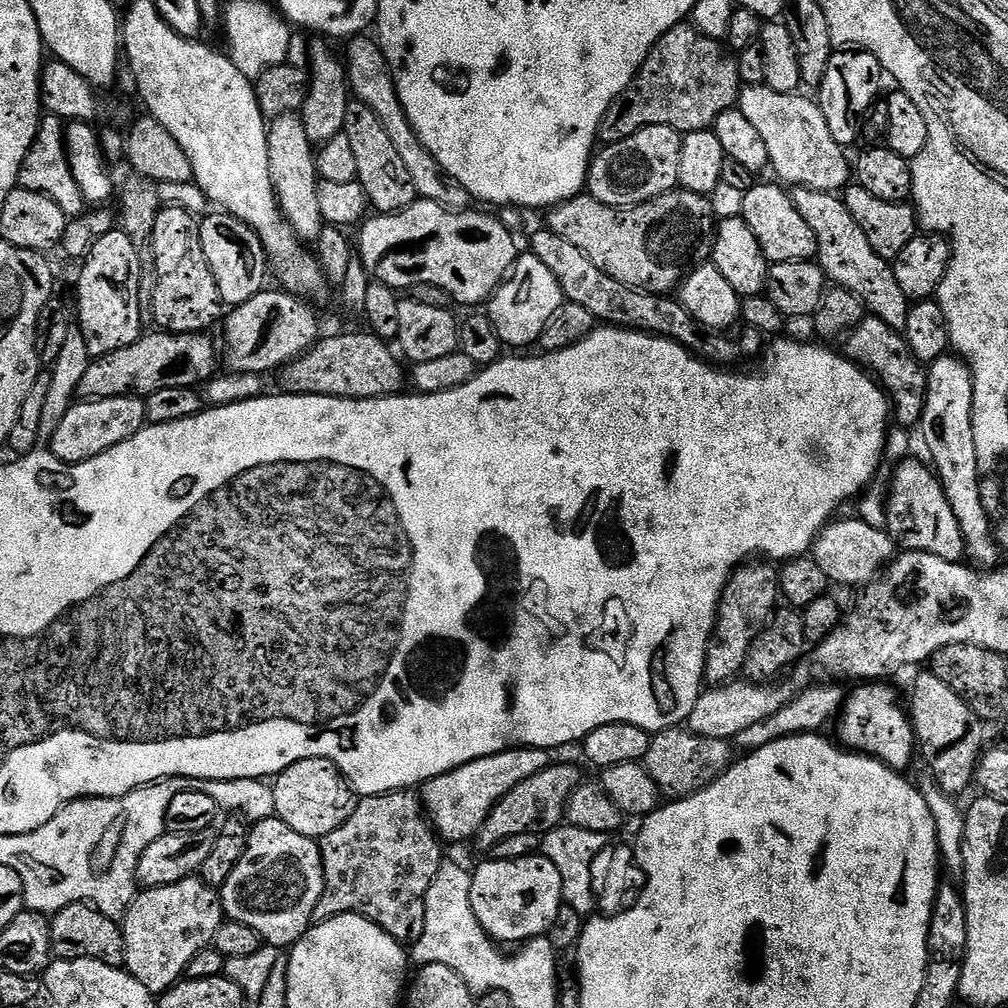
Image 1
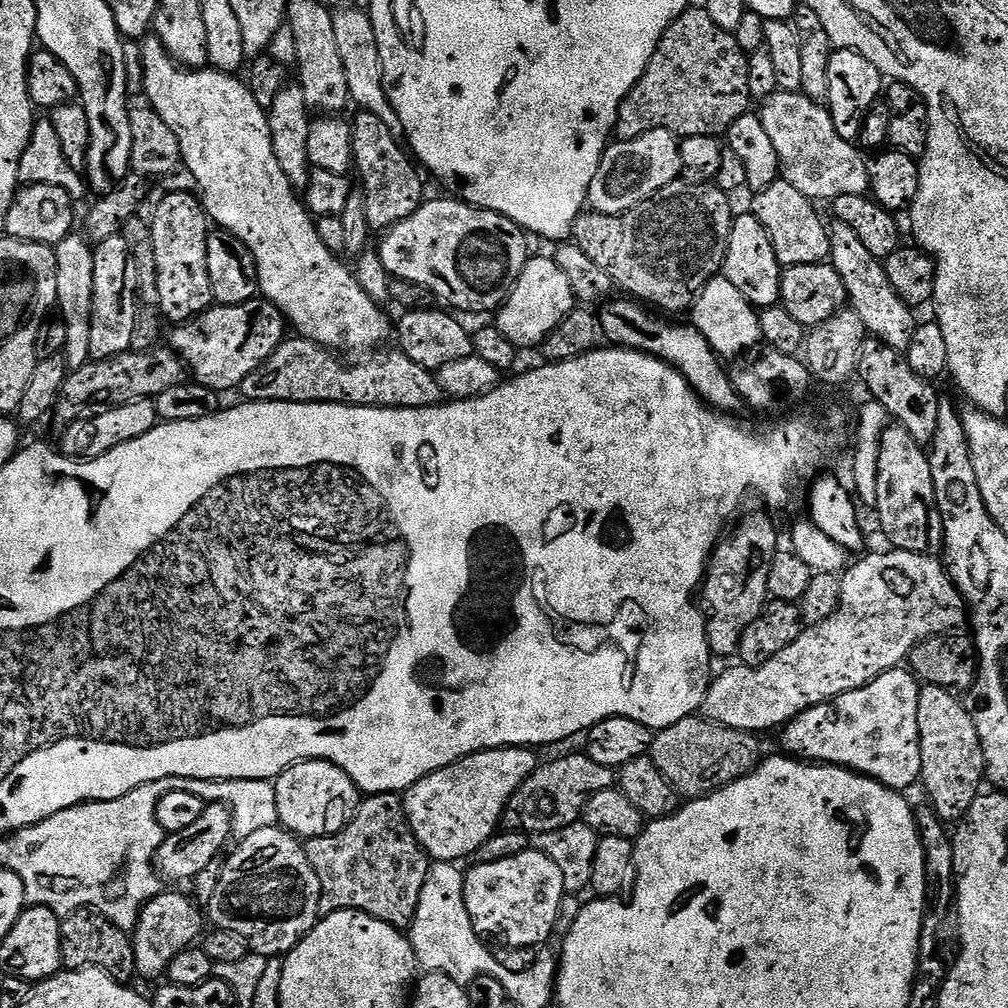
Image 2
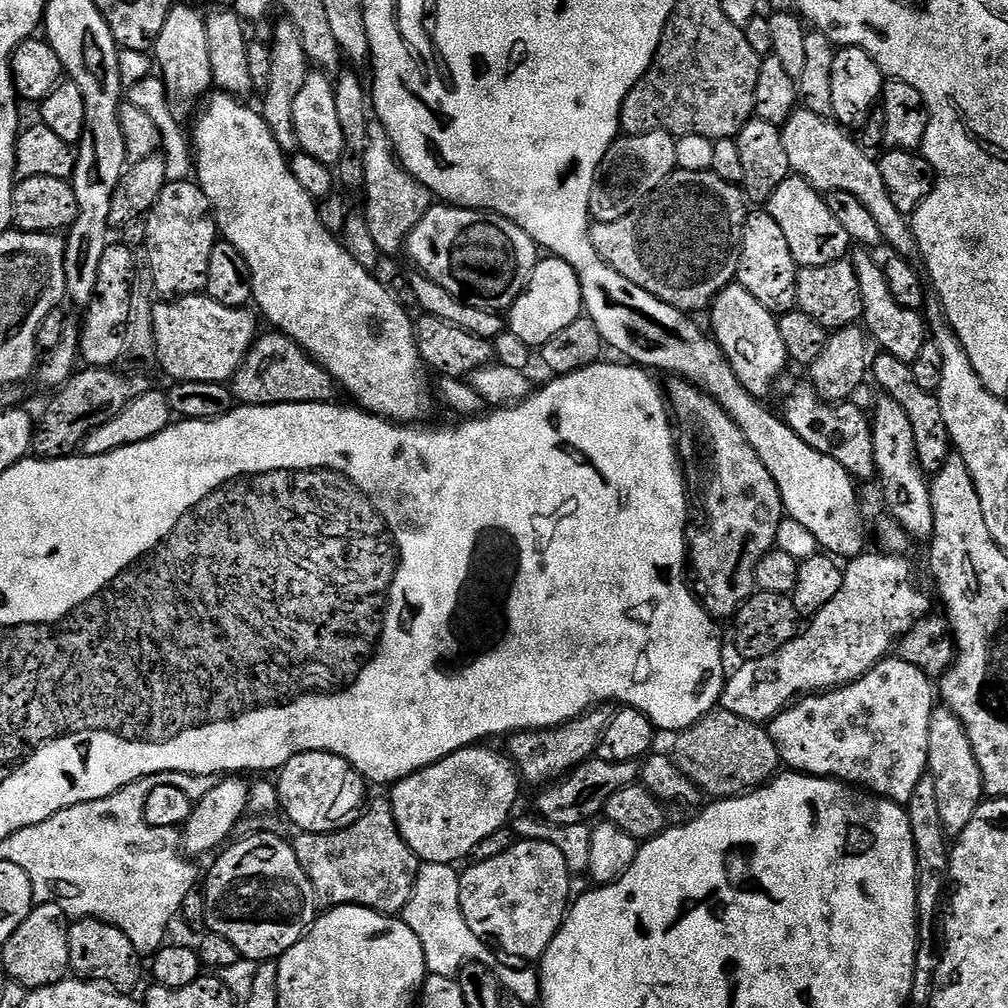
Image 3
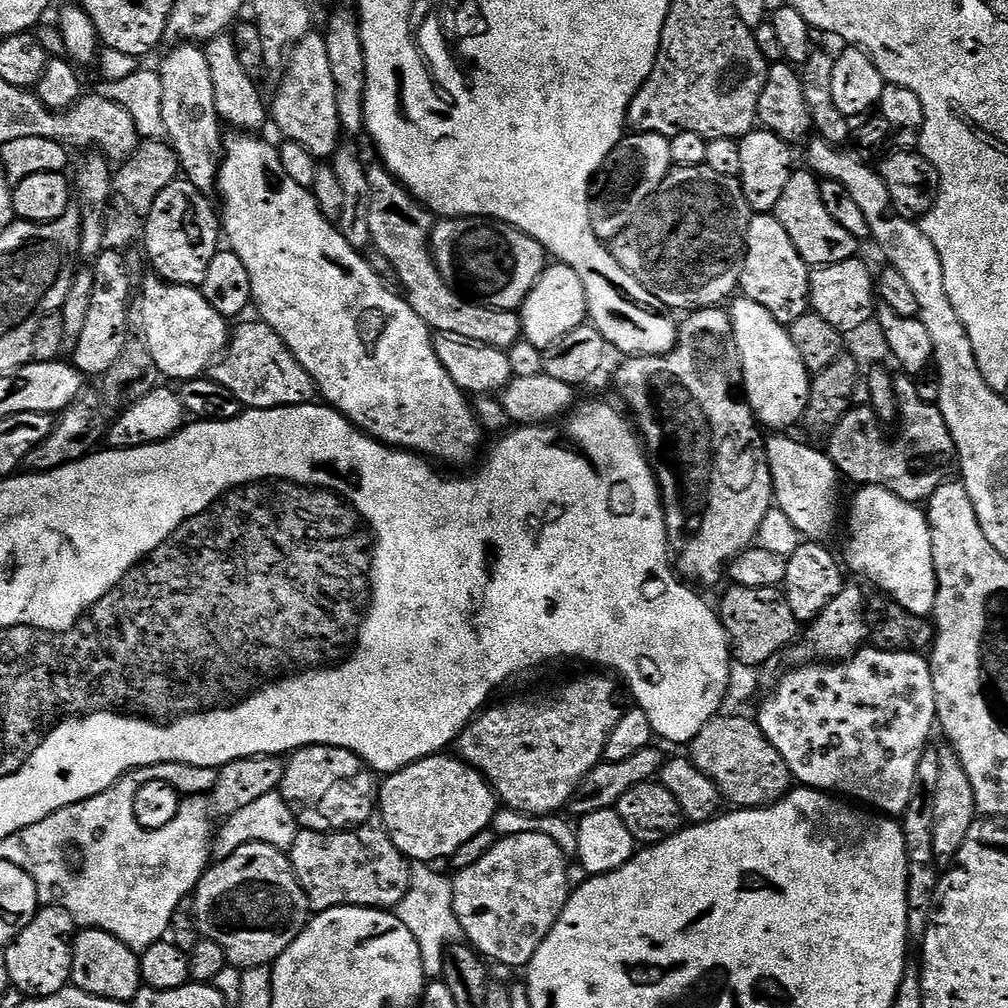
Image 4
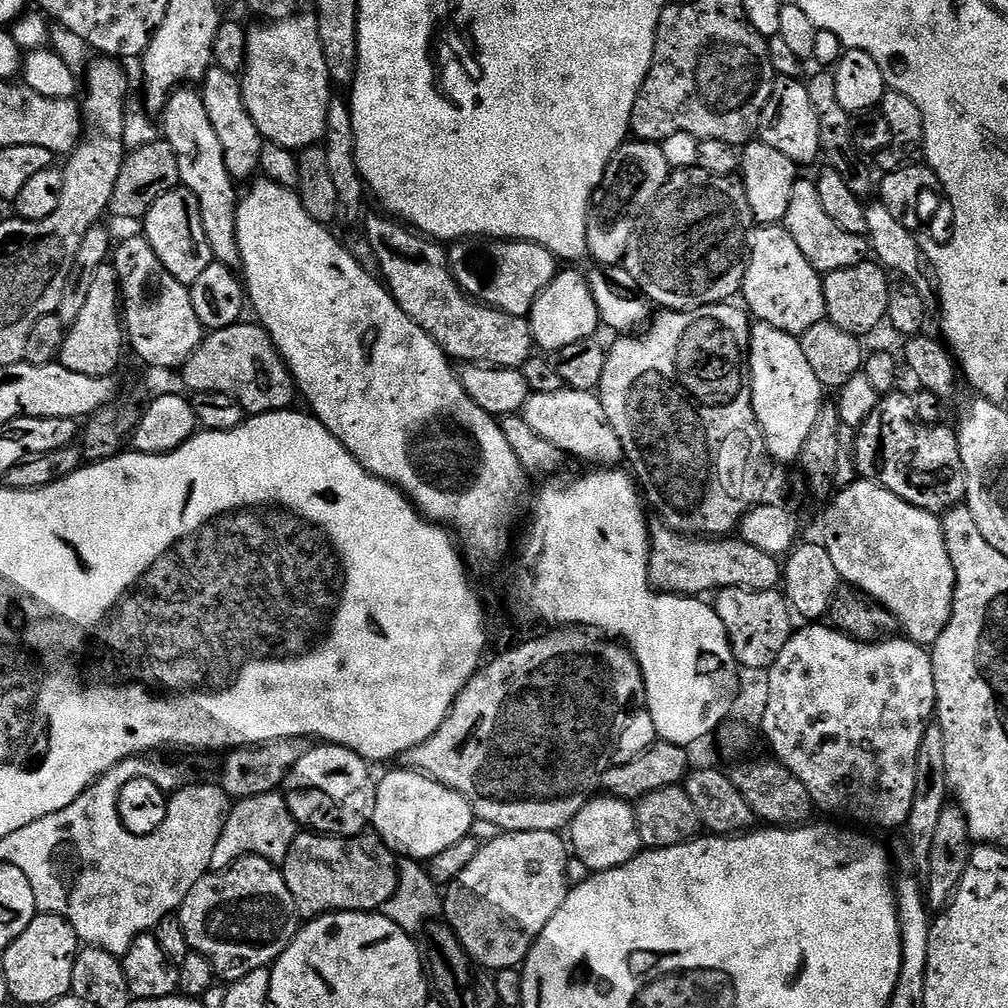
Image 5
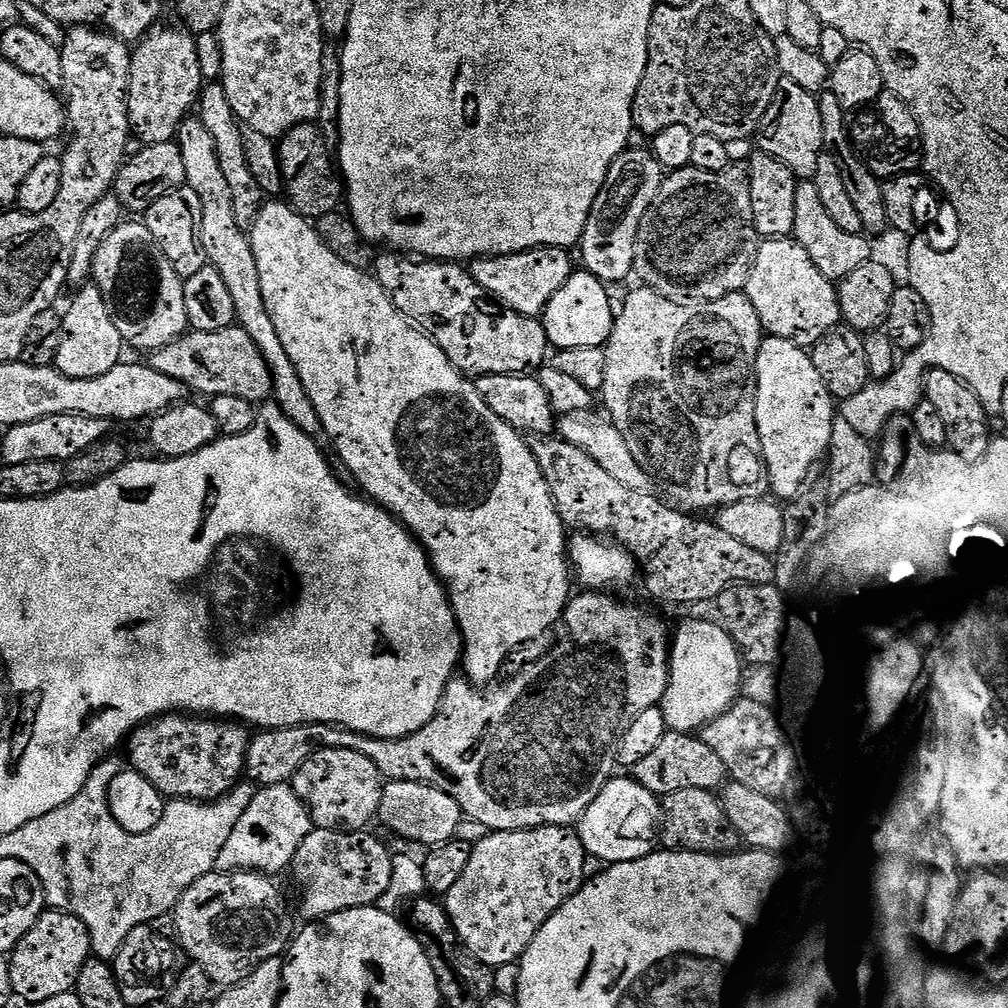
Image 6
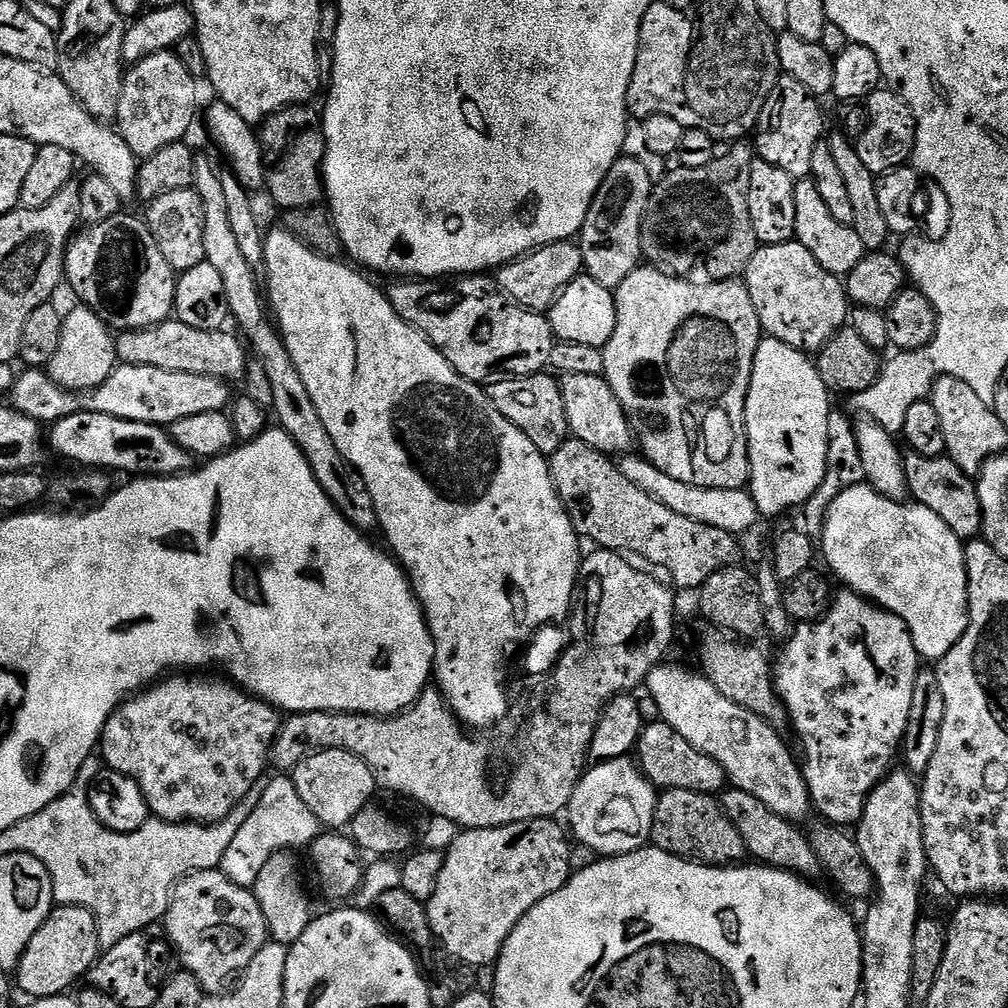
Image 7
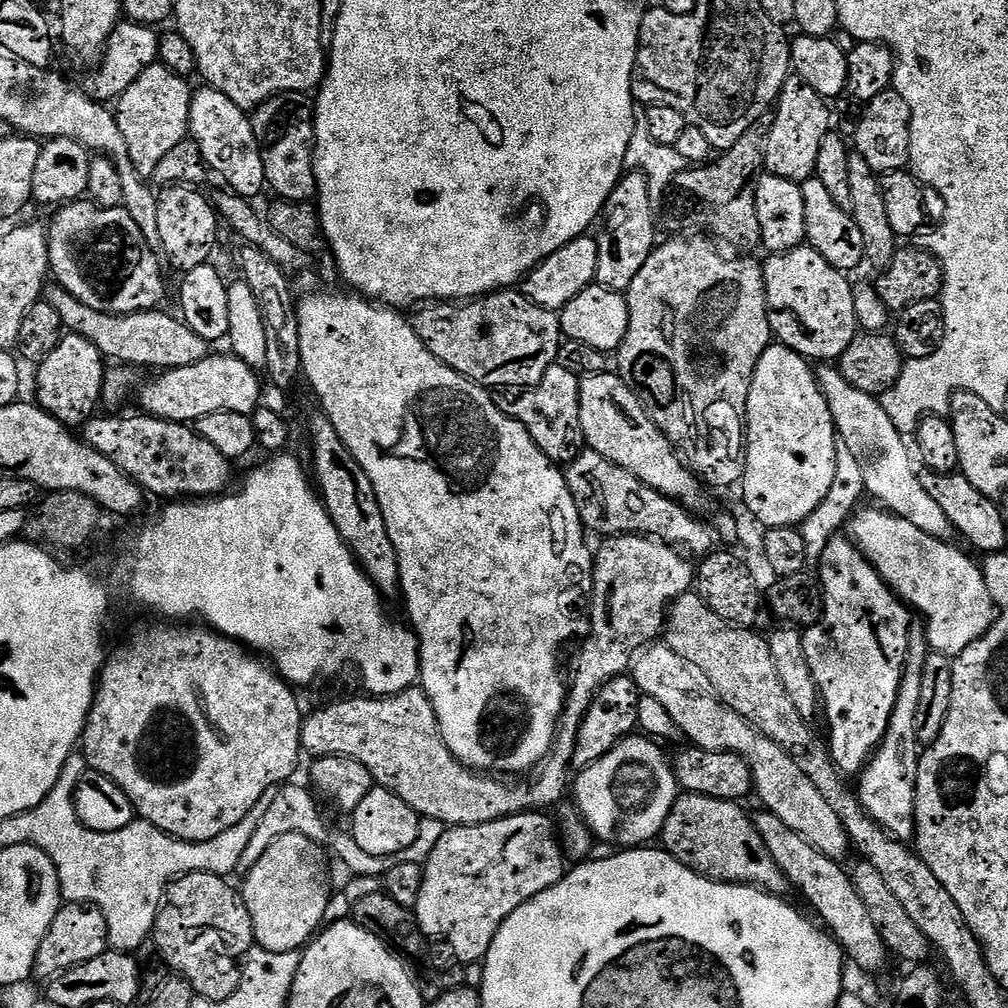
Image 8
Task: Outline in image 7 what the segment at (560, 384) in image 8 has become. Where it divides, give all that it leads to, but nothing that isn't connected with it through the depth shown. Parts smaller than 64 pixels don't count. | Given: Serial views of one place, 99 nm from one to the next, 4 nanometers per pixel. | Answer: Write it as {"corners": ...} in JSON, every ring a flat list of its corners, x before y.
{"corners":[[537,374,515,378,496,378,487,385,486,391,489,402,498,410,498,414,505,416,514,426,518,426,518,430,522,430,526,434,526,438,530,438,530,442,534,442,534,446,538,446,540,452,545,454,557,452,564,445,564,441,569,439,566,408,563,406,560,381,555,375]]}

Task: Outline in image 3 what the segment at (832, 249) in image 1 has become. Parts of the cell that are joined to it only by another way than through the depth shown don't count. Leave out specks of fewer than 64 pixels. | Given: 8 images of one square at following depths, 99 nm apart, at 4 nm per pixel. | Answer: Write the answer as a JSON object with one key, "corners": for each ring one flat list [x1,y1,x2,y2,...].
{"corners":[[856,250,851,253,850,259,854,270,856,271,856,277,858,278,858,286,860,287,860,303,862,305,862,324,865,329,881,344,883,351,892,355,896,359,900,359,902,363,906,365,913,365,919,356,919,352,922,350,926,343,926,336,924,336,924,320,919,315,921,314,915,308,904,308,901,304,897,303,896,299,892,297,892,292,888,288,887,278,884,276,883,267,878,263,875,264,870,257,867,256,867,251]]}

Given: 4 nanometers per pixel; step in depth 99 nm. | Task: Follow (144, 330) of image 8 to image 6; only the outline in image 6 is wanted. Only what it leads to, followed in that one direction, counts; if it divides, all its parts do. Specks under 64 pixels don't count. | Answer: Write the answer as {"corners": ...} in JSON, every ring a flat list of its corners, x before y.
{"corners":[[239,326,221,332,189,331,174,342,162,346,151,353,150,367,166,378,182,382,185,389,201,392,205,398,231,394,234,398,246,398,250,403,259,405,260,400,268,400,272,394,272,379,254,338]]}

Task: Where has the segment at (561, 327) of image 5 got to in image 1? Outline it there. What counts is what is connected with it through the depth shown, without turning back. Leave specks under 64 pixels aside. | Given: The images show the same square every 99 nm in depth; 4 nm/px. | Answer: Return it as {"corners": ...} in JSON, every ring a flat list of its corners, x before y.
{"corners":[[520,254,512,265,508,279,492,294,486,304,486,315,496,331,501,345,512,350,524,350,527,344,535,345,539,341,546,321,554,315,554,310,566,302,563,286,550,272,549,267,533,254]]}

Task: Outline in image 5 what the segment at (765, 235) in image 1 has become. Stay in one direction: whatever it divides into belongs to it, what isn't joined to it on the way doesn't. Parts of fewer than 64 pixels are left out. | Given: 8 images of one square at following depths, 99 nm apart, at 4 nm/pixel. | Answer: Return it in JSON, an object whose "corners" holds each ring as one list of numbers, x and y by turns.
{"corners":[[798,178,794,182,794,188,790,190,790,204,786,206,782,224,788,229,790,238,798,242,798,250,806,254,808,261,821,274,837,272,861,263,865,259,864,251,867,253,870,248,869,241,864,236,855,236,842,230,826,215,826,210,822,210,822,198,818,198,816,181,812,178]]}

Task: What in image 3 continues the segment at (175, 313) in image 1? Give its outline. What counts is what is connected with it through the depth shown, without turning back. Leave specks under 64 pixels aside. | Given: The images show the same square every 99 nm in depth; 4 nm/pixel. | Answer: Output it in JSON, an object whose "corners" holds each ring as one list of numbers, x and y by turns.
{"corners":[[189,179,190,181,175,180,165,184,162,194,156,199,154,206,143,221,145,228,144,244,146,249,148,248,147,271,153,278,155,291,164,298,195,296,205,291,208,282,210,254,218,243,216,222,199,183,193,182,191,179]]}

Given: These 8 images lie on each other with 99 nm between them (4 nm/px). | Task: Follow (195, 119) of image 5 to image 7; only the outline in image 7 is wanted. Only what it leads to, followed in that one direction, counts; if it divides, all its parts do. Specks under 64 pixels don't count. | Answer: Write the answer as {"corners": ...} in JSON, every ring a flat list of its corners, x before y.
{"corners":[[204,158,197,159,196,183,194,187,198,198,202,198,204,217,206,218,206,226,204,227,206,230,206,254,204,259,210,266,214,266,214,270,218,270,218,274,222,274,222,287,226,290,226,302,228,303,231,319,234,321,234,324,236,320,237,326,235,325,235,327,239,329,246,339,251,355,266,370,266,378,270,378,270,386,274,390,274,402,270,408,271,411,276,411,276,420,280,423,277,425,286,434,290,434,293,442,300,447,306,462,310,462,310,470,314,470,314,478,318,478,318,486,322,486,322,490,334,502,336,509,354,527,359,528,361,532,365,534,371,533,371,528,375,529,377,527,374,498,370,498,370,490,366,490,366,482,362,478,362,474,358,474,358,470,344,457,342,450,338,450,338,446,334,446,334,438,330,438,330,433,327,432,322,418,318,418,318,409,315,408,314,402,310,402,310,394,306,391,306,385,302,382,302,374,298,374,298,366,294,366,294,362,284,345,284,339,280,337,280,329,270,315,270,308,266,303,266,296,262,291,261,281,260,284,256,281,258,272,250,266,250,263,246,262,245,255,242,254,237,239,234,238,233,228,230,226,229,211,226,210,225,191,222,190,222,180,221,173,219,171,215,172,212,169,210,161,204,160]]}

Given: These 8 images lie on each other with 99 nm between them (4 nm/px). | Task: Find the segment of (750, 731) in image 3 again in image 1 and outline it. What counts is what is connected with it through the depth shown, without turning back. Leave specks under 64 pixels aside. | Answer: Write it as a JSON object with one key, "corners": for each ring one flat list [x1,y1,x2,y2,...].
{"corners":[[677,726,652,736,648,753,644,756,642,763,665,797,683,798,707,788,727,768,732,767,734,763,732,750,734,751,733,745,727,740,702,738]]}

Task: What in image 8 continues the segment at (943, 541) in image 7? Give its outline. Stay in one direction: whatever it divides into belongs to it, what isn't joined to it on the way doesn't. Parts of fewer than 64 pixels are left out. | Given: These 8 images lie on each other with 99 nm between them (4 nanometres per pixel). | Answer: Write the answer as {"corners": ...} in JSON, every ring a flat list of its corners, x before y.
{"corners":[[861,507,848,520,847,535,901,601,915,615,917,612,924,616,929,649,949,658,960,656,970,642,985,636,998,615,981,565,977,561,975,564,952,542,926,534,926,530,918,530,914,522,893,516,883,507,872,507,876,508]]}

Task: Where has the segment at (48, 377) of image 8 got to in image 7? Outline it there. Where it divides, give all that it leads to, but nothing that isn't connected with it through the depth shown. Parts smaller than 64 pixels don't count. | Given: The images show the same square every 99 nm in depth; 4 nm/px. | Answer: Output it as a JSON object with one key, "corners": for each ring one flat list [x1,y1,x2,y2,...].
{"corners":[[83,306,75,307,63,313,62,338,58,341,54,358,50,358,46,365,46,371,56,384,67,388,69,392,83,394,102,386,102,382,106,382,106,378,110,378,110,374,118,366,116,336,95,310]]}

